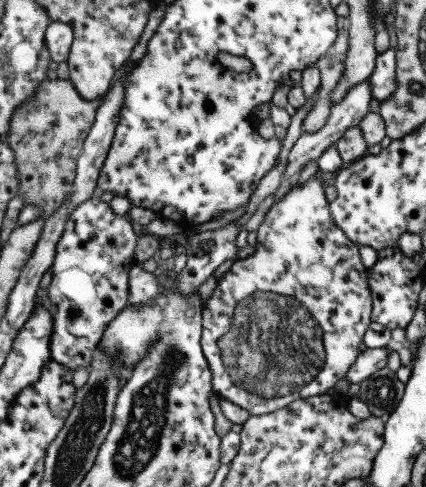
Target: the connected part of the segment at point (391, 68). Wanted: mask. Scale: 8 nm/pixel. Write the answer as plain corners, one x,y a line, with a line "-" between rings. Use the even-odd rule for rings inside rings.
390,47
384,50
382,54
376,56
376,66
374,72
369,76
370,91
372,98
379,101
390,98
396,92
396,59
395,49

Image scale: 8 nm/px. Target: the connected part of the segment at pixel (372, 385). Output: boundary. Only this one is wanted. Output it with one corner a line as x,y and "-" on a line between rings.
387,367
374,372
360,382
356,398
368,406
372,415
387,418
401,402
405,384
398,380
396,372

